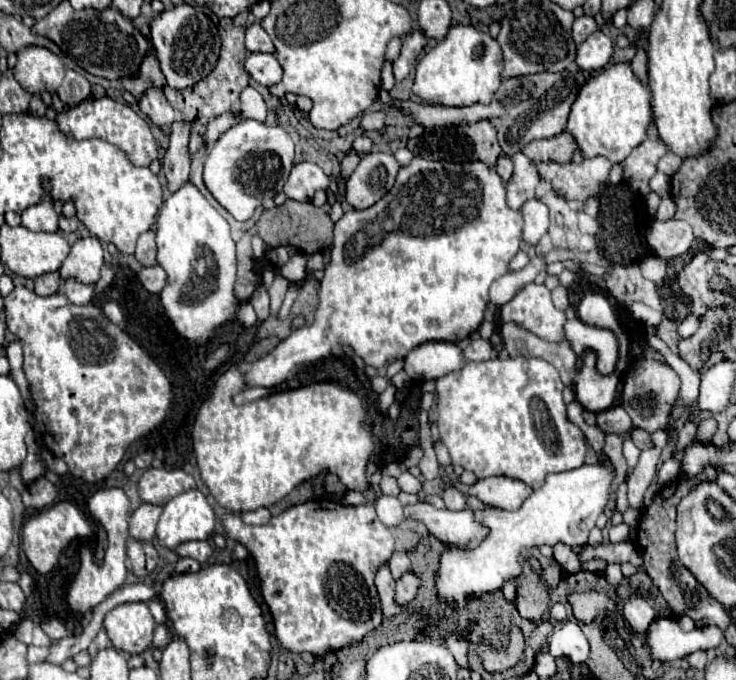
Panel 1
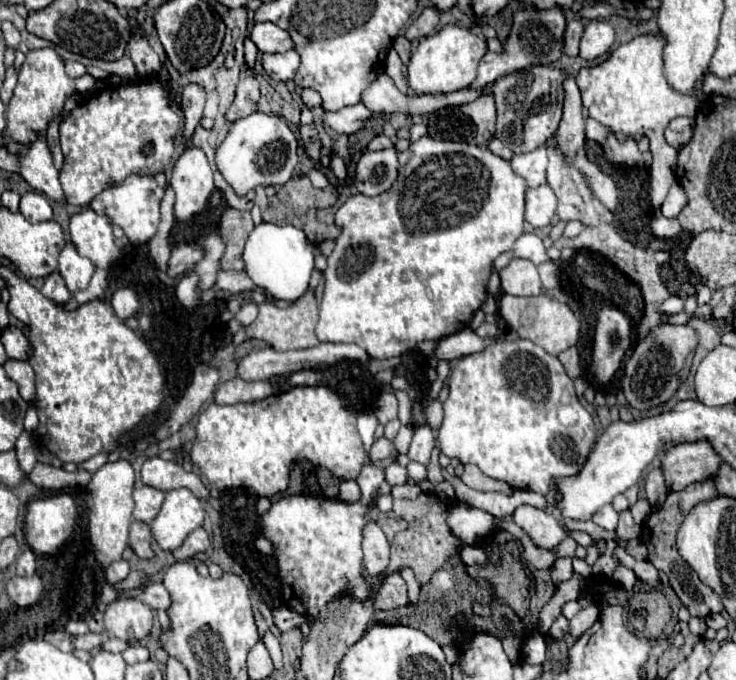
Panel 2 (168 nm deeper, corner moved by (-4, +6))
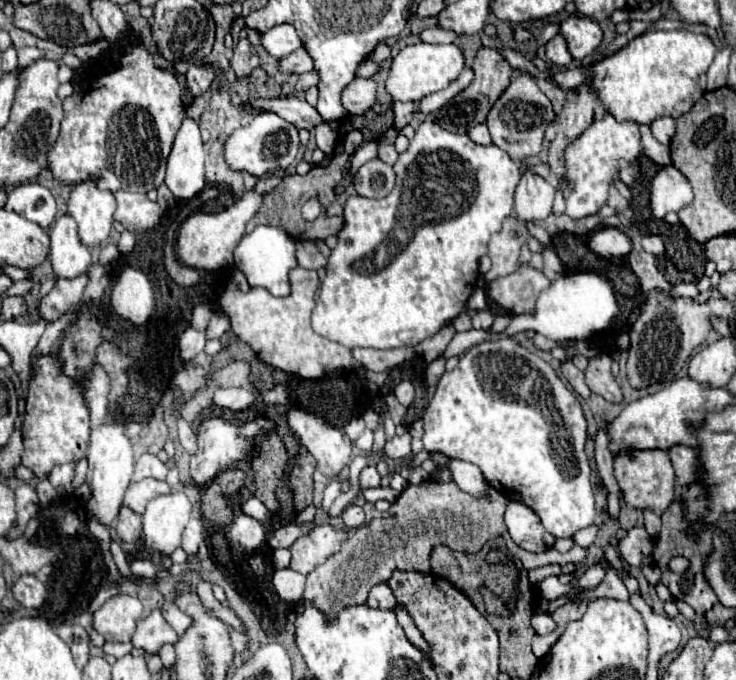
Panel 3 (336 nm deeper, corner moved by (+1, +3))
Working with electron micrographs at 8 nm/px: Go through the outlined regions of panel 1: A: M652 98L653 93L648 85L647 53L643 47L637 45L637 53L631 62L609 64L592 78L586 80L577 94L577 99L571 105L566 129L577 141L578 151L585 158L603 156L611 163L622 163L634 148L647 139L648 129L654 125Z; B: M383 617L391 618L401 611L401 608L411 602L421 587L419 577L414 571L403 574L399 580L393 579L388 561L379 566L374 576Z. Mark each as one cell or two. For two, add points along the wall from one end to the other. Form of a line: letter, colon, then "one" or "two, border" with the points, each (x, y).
A: two, border (630, 62), (632, 71), (642, 81), (647, 83)
B: two, border (396, 581), (393, 589), (393, 599), (402, 606)

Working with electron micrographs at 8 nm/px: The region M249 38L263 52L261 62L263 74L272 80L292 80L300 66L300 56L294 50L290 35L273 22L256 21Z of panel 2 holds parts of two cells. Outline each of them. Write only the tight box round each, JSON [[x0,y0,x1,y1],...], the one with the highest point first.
[[249,21,294,54],[262,49,300,81]]

